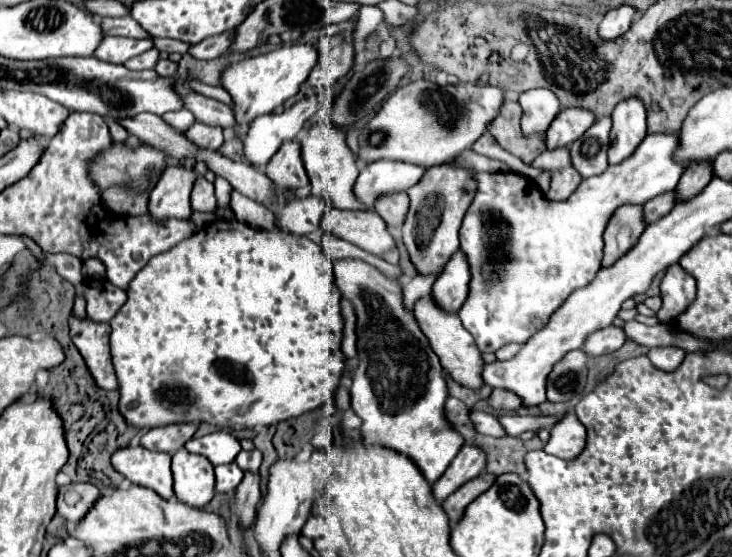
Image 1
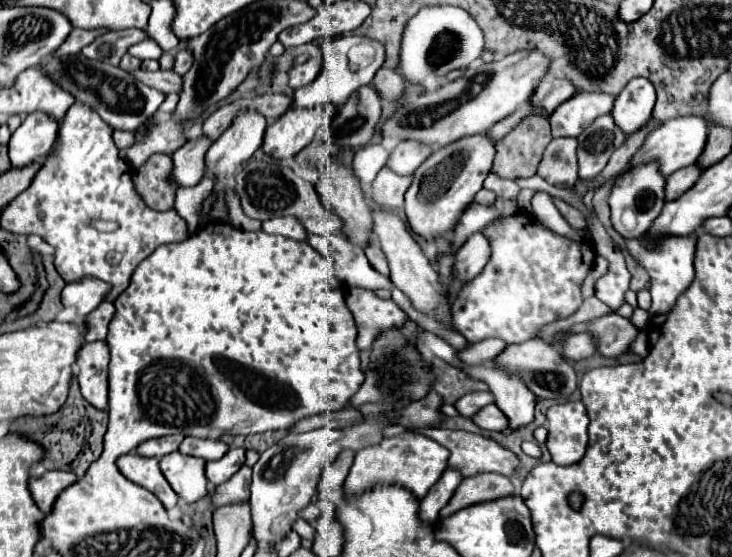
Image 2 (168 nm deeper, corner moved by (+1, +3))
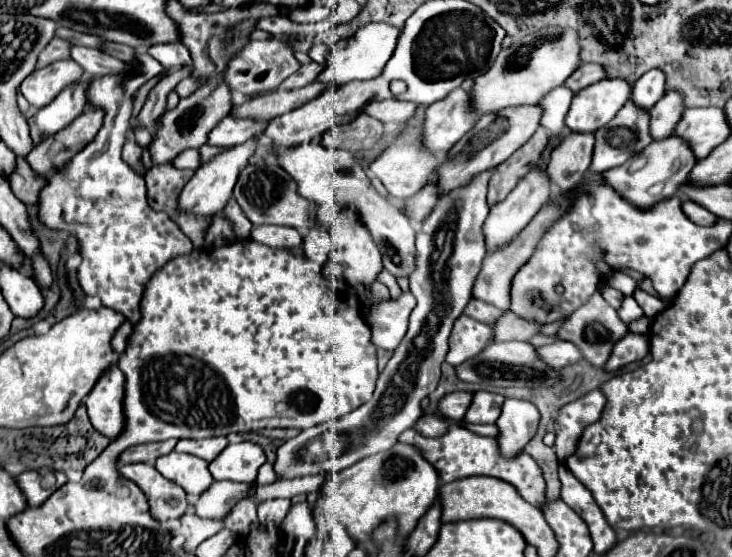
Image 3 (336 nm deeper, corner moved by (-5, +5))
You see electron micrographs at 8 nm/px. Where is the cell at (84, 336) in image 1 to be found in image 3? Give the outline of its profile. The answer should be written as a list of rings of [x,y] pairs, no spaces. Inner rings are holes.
[[[110,366],[94,384],[90,394],[84,398],[88,408],[90,422],[100,434],[106,434],[110,440],[120,434],[124,428],[122,414],[122,398],[124,398],[124,374],[118,366]]]

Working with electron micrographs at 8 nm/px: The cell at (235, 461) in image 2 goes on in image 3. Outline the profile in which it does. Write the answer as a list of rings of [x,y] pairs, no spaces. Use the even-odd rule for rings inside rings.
[[[240,442],[240,444],[228,444],[224,452],[220,452],[212,462],[210,462],[210,472],[214,480],[232,480],[232,482],[252,482],[256,480],[258,468],[264,464],[266,456],[262,448],[254,442]]]

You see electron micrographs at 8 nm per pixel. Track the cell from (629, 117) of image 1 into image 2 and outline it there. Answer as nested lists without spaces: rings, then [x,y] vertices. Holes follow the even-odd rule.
[[[634,78],[624,86],[620,96],[616,96],[612,116],[618,128],[622,128],[626,134],[632,134],[650,120],[654,104],[656,90],[650,80]]]

